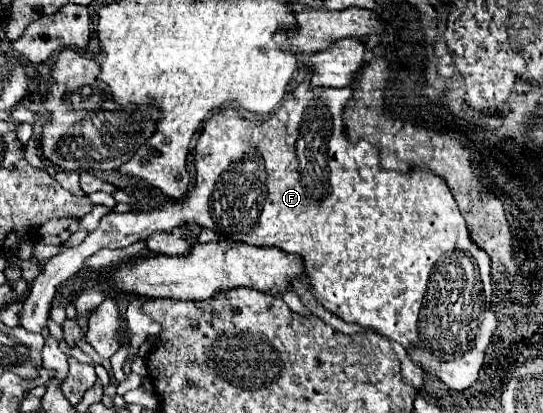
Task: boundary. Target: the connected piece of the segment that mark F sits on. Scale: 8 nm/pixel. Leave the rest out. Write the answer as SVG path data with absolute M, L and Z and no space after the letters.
M305 79L289 97L289 103L281 103L281 107L265 121L257 121L251 123L247 119L239 117L239 111L229 107L229 109L221 109L217 111L203 127L201 137L197 141L195 147L195 189L191 193L187 193L181 201L175 203L175 207L169 207L169 211L149 211L149 213L109 213L101 219L99 227L95 231L91 231L87 235L87 239L71 249L63 249L59 255L51 257L45 265L43 271L35 277L33 287L29 297L23 303L23 311L21 311L21 327L25 327L27 331L43 331L47 327L47 319L49 319L49 309L51 309L51 301L53 301L53 293L57 289L57 285L65 279L69 279L71 275L75 275L79 269L83 269L85 259L89 259L95 251L99 249L123 249L129 247L145 237L149 237L149 233L155 231L167 231L171 233L175 227L193 223L199 227L207 227L211 229L215 235L223 235L231 241L243 241L249 245L257 245L257 247L277 247L283 249L287 253L297 253L303 257L303 265L305 265L305 277L309 281L311 293L313 297L333 315L337 315L339 319L347 321L347 323L355 323L361 325L365 329L373 329L379 335L385 335L389 341L395 341L399 345L405 347L405 351L411 355L413 363L419 365L423 371L427 371L429 375L435 375L437 379L441 379L449 389L455 391L463 391L467 387L471 387L477 381L479 369L483 365L483 357L485 351L495 335L497 329L497 317L491 309L491 297L493 297L493 279L491 279L491 261L487 257L487 253L483 253L483 249L479 249L471 239L469 233L465 229L465 219L461 217L461 211L457 209L457 203L447 187L447 183L437 177L435 173L427 171L427 169L417 169L413 167L411 173L399 175L397 171L387 171L379 167L379 151L377 147L369 145L367 141L359 141L357 145L351 145L343 133L343 123L341 123L341 115L343 115L343 105L353 97L353 89L345 87L345 89L309 89L309 79Z

